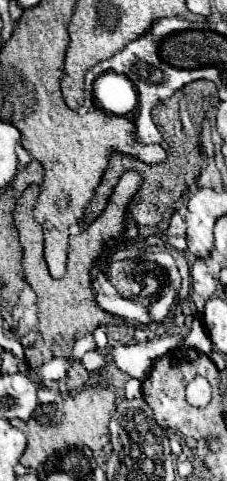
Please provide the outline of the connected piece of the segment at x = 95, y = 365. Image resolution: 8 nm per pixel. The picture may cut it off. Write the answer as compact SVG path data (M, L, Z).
M88 351L84 357L82 357L82 365L88 369L88 371L98 371L106 365L106 357L102 357L100 351Z

